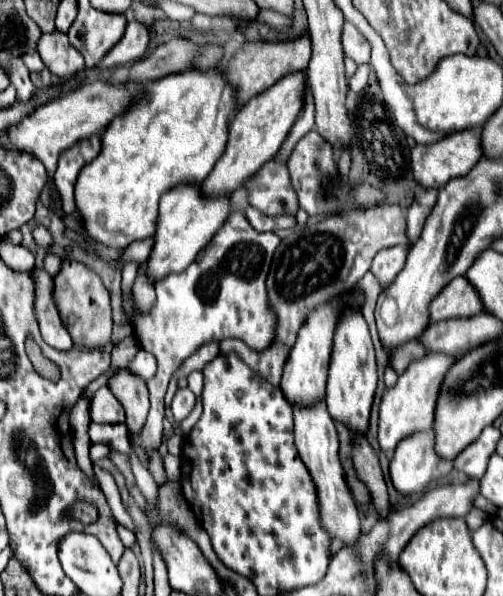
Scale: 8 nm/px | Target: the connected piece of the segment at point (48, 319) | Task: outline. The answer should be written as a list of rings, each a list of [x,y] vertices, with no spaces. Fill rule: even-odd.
[[[33,268],[31,278],[37,284],[33,306],[35,306],[35,318],[39,322],[43,340],[57,350],[69,350],[73,346],[73,341],[69,332],[67,332],[67,328],[63,326],[63,322],[59,318],[59,312],[57,312],[57,306],[51,298],[51,290],[53,290],[51,276],[41,268]]]

